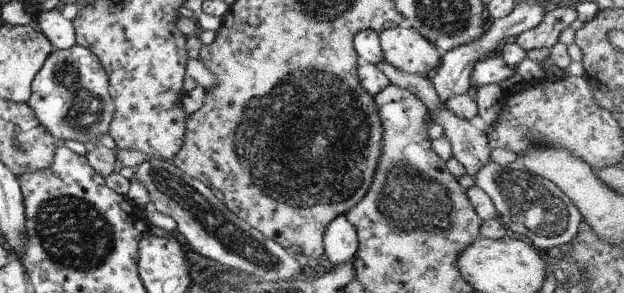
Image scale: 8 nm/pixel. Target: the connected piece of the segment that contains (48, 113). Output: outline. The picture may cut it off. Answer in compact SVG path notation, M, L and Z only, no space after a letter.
M73 45L68 49L52 49L44 58L41 68L30 84L26 103L34 117L55 140L74 140L85 145L86 150L95 146L101 134L108 134L114 113L114 104L108 91L108 74L99 59L88 48Z

